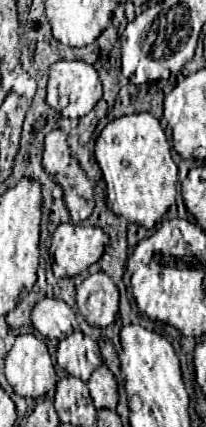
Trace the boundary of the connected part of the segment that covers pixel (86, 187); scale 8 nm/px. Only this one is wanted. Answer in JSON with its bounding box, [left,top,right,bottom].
[43,128,95,222]

